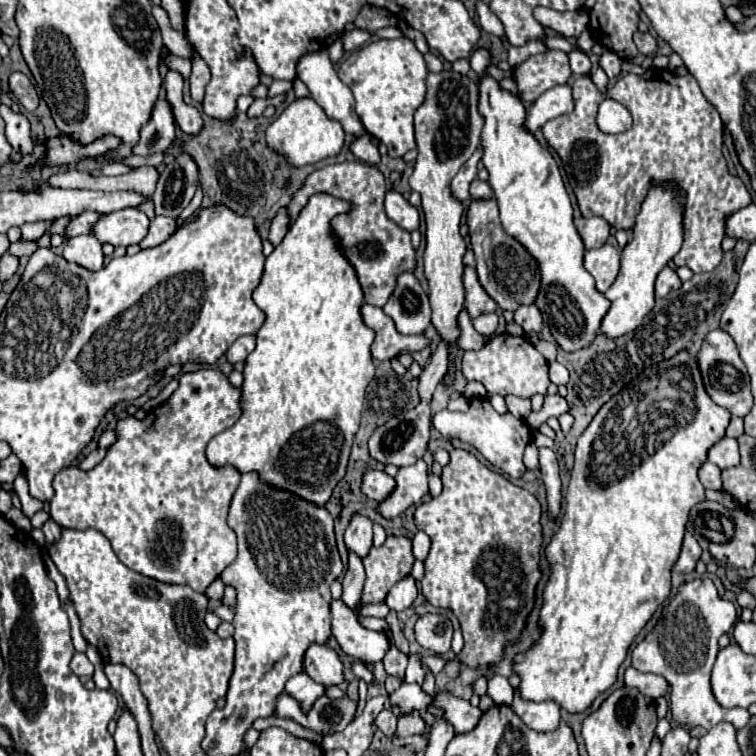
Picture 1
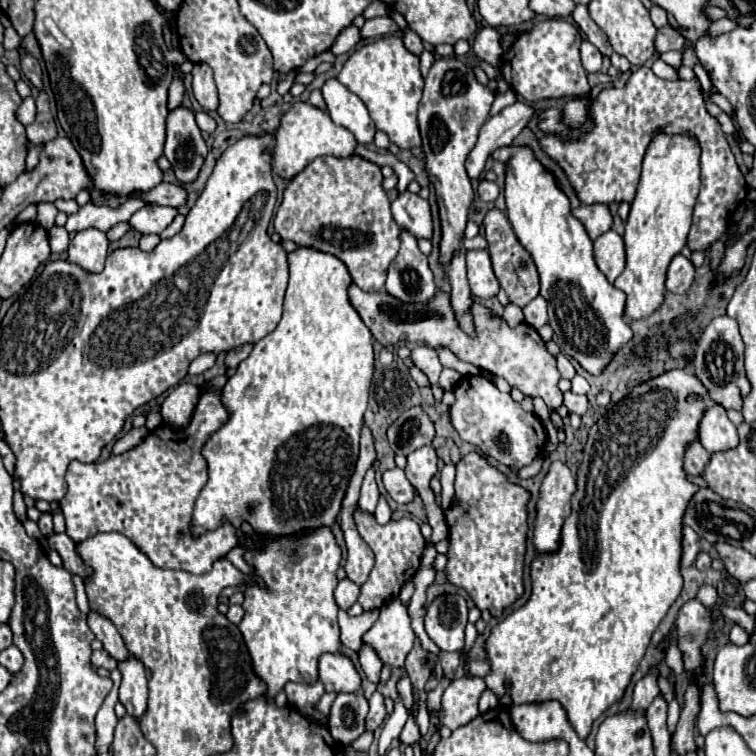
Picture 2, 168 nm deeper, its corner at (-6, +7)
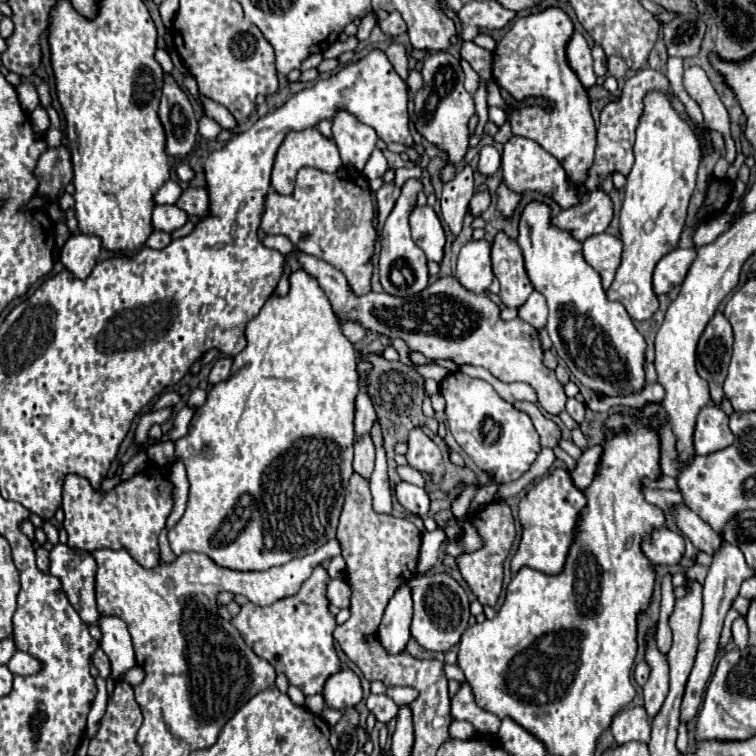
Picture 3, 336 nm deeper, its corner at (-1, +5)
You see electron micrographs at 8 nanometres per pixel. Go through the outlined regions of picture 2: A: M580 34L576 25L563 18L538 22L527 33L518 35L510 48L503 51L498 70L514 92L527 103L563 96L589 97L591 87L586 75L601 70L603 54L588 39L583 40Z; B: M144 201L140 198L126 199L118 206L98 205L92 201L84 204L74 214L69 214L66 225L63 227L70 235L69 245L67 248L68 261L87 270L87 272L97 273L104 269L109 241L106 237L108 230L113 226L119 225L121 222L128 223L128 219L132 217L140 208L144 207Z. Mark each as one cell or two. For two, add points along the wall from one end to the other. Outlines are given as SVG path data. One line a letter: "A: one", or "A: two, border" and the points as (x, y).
A: two, border (583, 40), (579, 45), (578, 51), (581, 66), (587, 72)
B: two, border (105, 233), (96, 227), (88, 227), (80, 229), (70, 236)

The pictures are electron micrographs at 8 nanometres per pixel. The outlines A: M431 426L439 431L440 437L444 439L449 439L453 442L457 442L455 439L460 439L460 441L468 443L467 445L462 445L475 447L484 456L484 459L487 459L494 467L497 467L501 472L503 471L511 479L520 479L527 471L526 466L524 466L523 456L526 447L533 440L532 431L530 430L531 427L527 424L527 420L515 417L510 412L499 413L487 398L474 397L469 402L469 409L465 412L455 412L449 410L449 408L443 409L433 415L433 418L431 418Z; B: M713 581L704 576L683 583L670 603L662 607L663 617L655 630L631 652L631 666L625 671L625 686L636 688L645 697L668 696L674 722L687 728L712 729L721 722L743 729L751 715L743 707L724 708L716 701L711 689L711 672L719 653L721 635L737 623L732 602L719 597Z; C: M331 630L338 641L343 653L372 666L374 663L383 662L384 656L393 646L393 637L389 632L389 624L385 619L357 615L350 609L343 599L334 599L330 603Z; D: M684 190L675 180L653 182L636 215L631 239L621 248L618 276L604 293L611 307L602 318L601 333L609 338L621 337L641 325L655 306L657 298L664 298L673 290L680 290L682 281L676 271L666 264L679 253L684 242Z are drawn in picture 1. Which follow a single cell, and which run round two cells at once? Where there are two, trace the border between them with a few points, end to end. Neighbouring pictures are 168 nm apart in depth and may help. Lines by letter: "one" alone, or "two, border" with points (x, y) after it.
A: one
B: two, border (630, 666), (634, 666), (641, 671), (659, 674), (669, 686), (668, 695)
C: two, border (357, 615), (357, 620), (363, 626), (370, 629), (386, 629), (388, 631)
D: two, border (667, 266), (655, 278), (654, 296), (656, 298)

